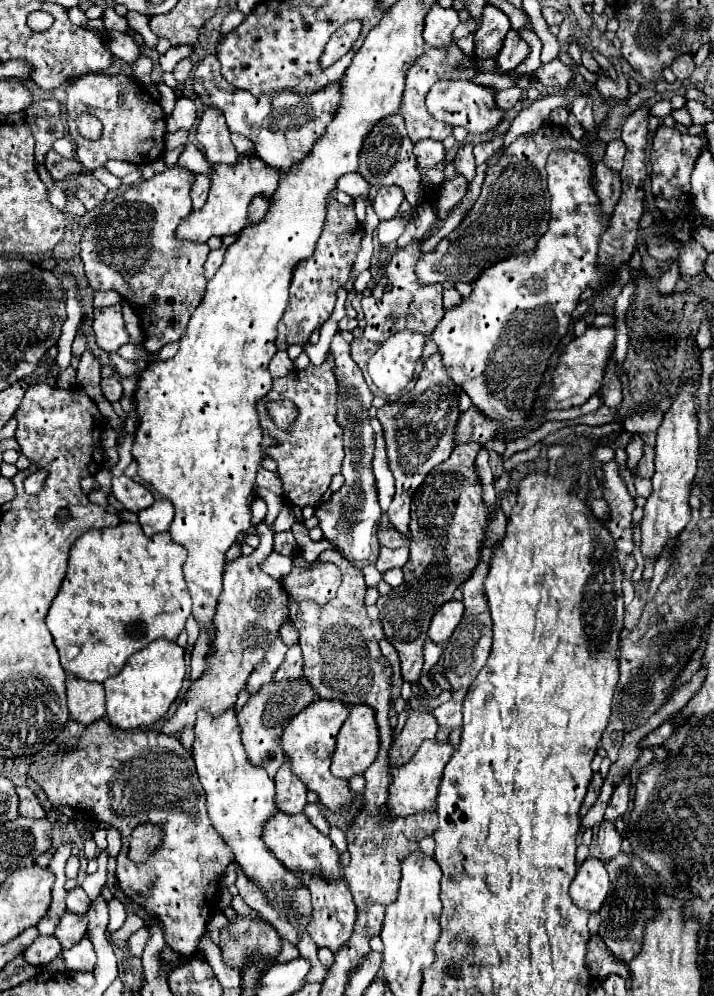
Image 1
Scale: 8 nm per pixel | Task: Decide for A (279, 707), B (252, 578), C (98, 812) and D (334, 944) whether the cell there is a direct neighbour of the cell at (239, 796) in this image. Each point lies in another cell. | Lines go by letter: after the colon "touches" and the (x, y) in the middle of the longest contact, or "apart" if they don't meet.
A: touches (245, 752)
B: touches (209, 714)
C: touches (206, 808)
D: touches (311, 917)

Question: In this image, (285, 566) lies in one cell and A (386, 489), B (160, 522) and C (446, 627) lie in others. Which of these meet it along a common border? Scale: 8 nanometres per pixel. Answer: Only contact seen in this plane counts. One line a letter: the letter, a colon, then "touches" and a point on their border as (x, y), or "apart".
A: apart
B: apart
C: apart

